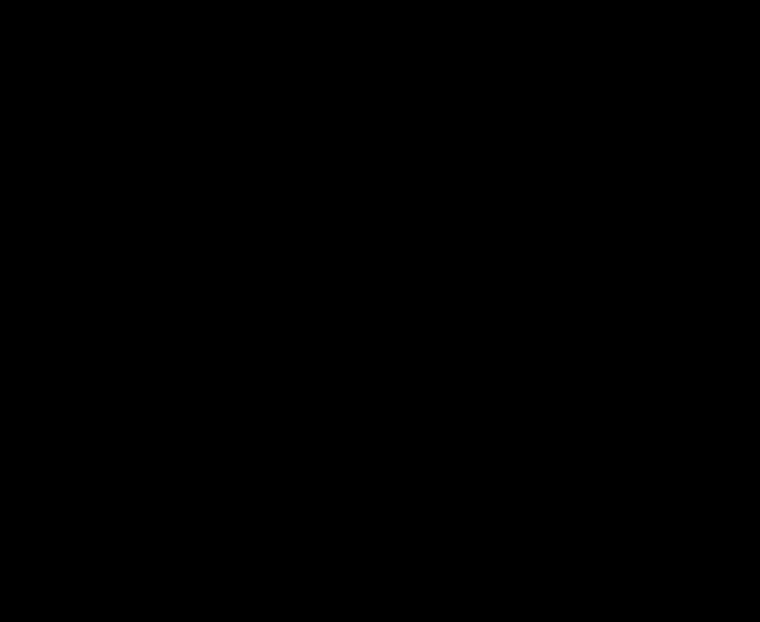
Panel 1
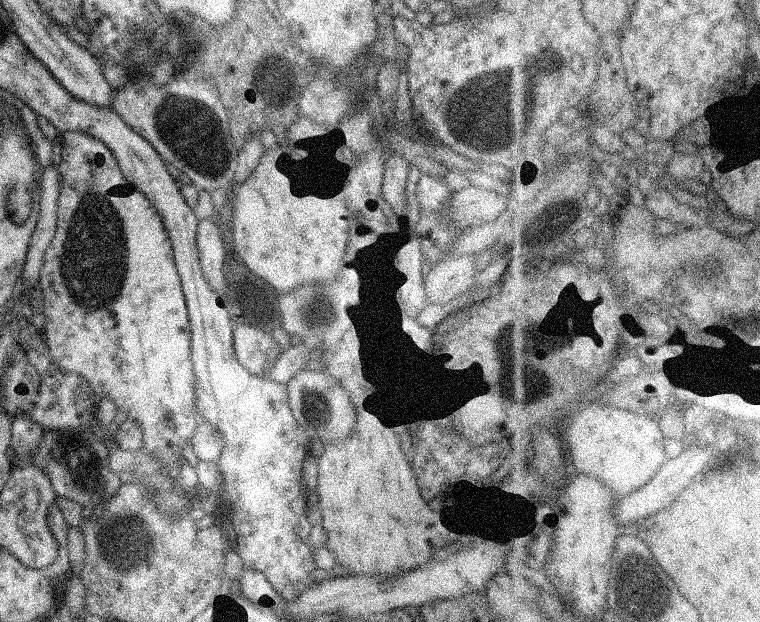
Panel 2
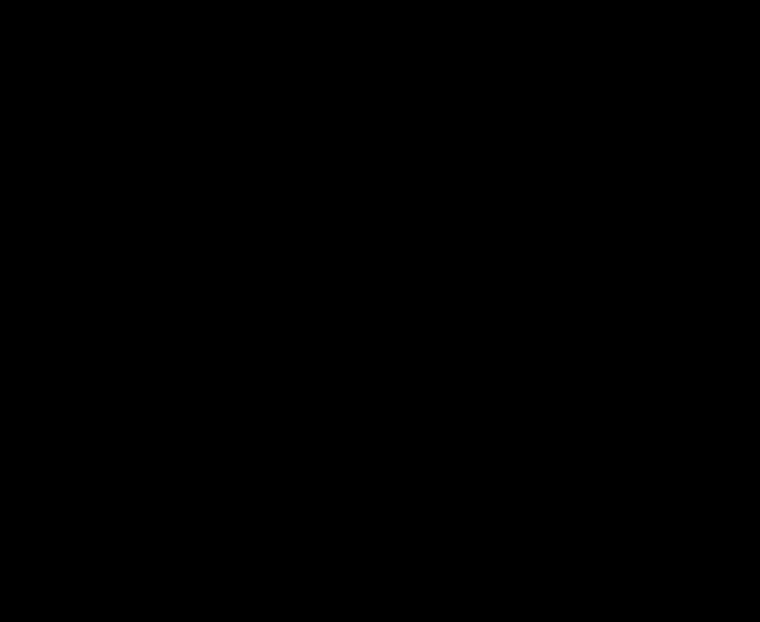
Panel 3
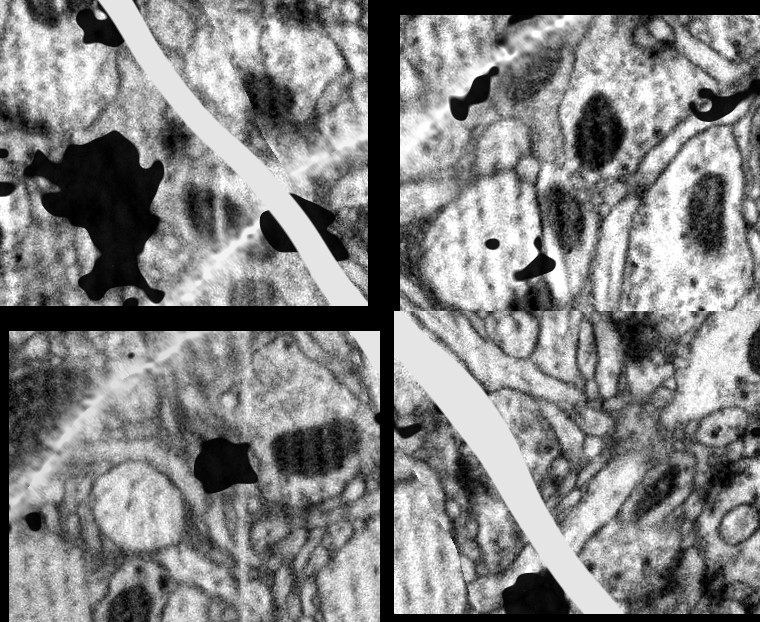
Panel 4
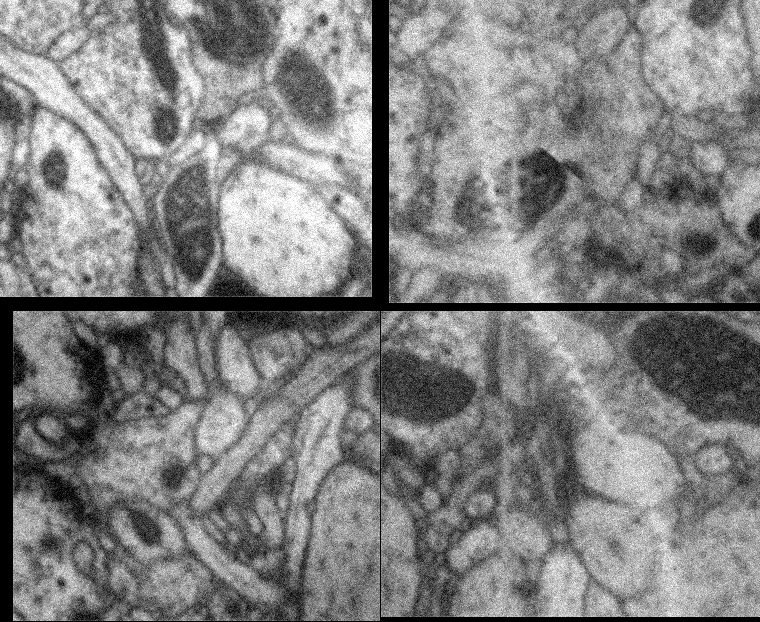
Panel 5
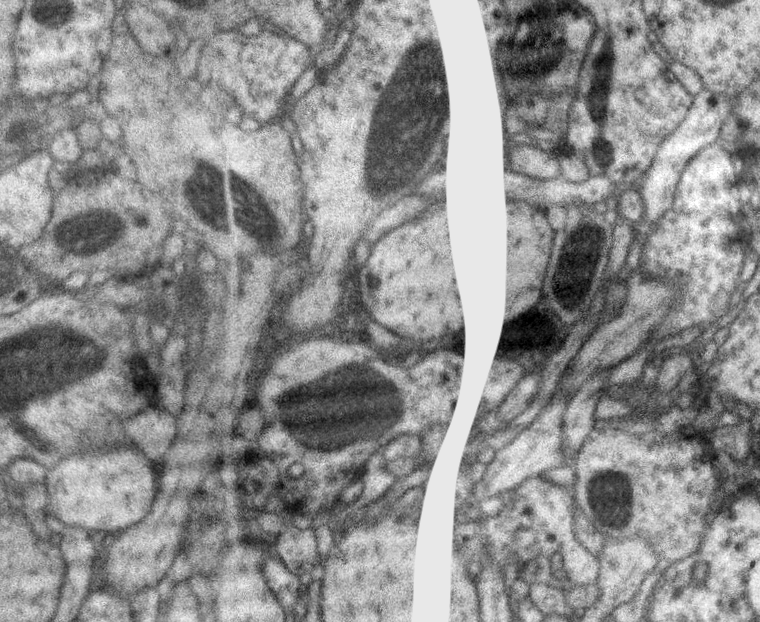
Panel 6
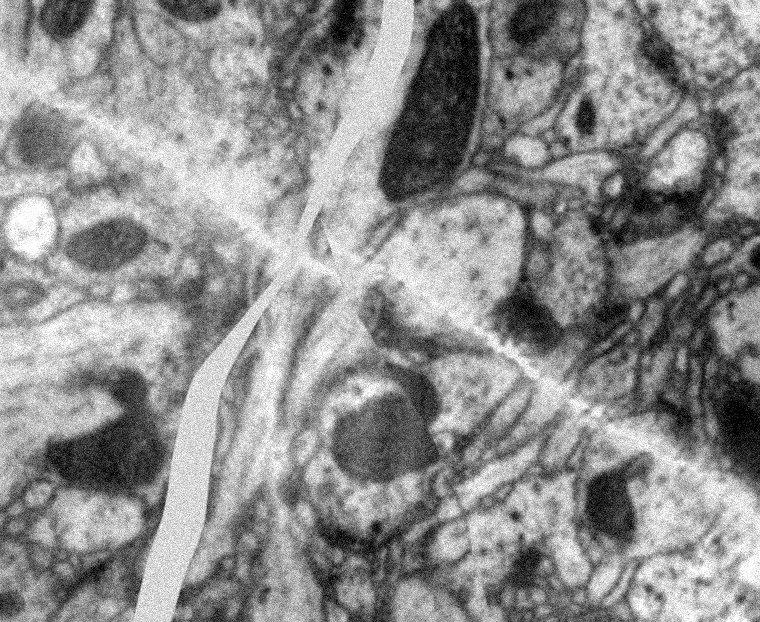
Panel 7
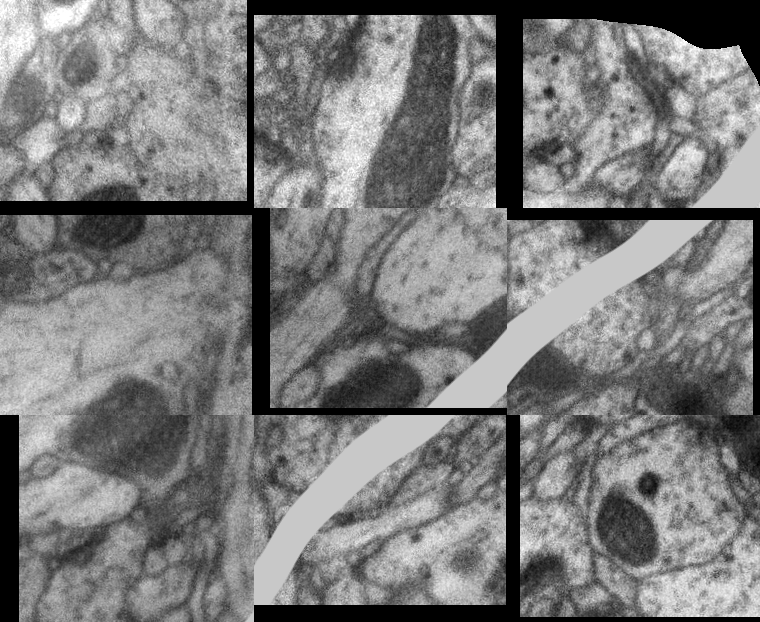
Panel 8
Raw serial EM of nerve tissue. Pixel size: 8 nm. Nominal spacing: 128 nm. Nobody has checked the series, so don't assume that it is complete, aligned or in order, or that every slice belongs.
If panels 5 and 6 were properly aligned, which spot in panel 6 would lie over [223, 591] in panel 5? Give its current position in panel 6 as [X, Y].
[558, 609]

